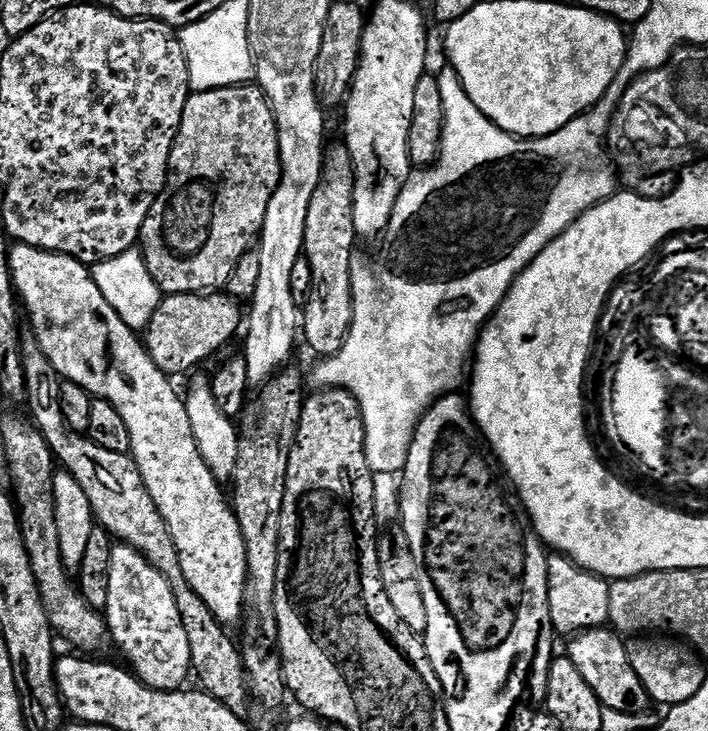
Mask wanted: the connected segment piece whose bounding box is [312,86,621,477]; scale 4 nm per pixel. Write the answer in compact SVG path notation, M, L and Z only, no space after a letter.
M613 86L608 93L597 102L595 108L588 109L580 116L575 116L562 130L558 130L549 136L533 136L521 138L511 136L503 132L490 118L486 118L470 102L470 98L464 91L457 91L456 108L452 102L444 106L444 130L438 145L438 155L431 166L423 170L413 171L409 176L404 189L398 194L398 202L390 214L388 229L382 233L384 245L376 256L372 268L360 257L353 255L350 266L350 286L352 287L352 325L348 331L348 337L344 344L333 356L323 357L320 365L312 372L312 380L317 389L345 388L358 402L364 419L364 445L366 446L366 458L368 466L373 473L381 477L403 473L406 466L406 458L410 454L412 439L416 433L416 427L420 425L420 419L427 412L431 404L435 404L441 396L451 393L460 383L466 380L466 364L464 359L473 355L480 329L491 320L492 315L504 300L510 286L516 281L517 276L524 271L525 266L546 247L555 236L560 236L573 224L586 210L598 206L604 200L609 200L618 191L617 173L606 155L606 141L608 138L608 123L616 112L616 105L620 101L621 89Z

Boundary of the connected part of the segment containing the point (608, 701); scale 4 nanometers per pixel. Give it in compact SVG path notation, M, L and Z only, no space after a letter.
M607 627L592 628L571 637L567 644L567 656L574 662L574 666L578 666L578 674L586 678L586 686L594 690L605 708L618 710L622 714L649 711L650 701L646 686L642 686L642 678L638 678L638 674L634 674L634 666L630 666L627 643L615 631Z

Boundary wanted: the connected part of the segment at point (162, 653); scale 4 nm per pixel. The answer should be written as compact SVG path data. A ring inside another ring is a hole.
M116 546L110 558L110 598L106 609L106 623L111 643L120 647L125 656L127 667L146 686L163 692L174 692L185 687L192 672L190 658L190 642L186 642L186 626L182 626L182 614L178 614L178 606L174 594L170 590L170 582L154 566L150 566L140 553L127 546Z

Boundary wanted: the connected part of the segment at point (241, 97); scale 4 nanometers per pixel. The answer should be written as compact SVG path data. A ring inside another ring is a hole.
M237 86L234 88L215 88L209 92L193 91L189 95L180 129L170 154L168 163L168 181L164 183L164 190L154 202L150 214L140 231L139 243L142 245L144 261L154 278L158 282L161 293L177 296L178 294L212 294L223 289L228 283L230 274L234 274L234 266L247 252L253 251L254 245L260 239L260 231L266 222L266 206L270 206L270 198L280 181L280 149L276 147L276 120L272 117L271 107L262 95L259 87Z

